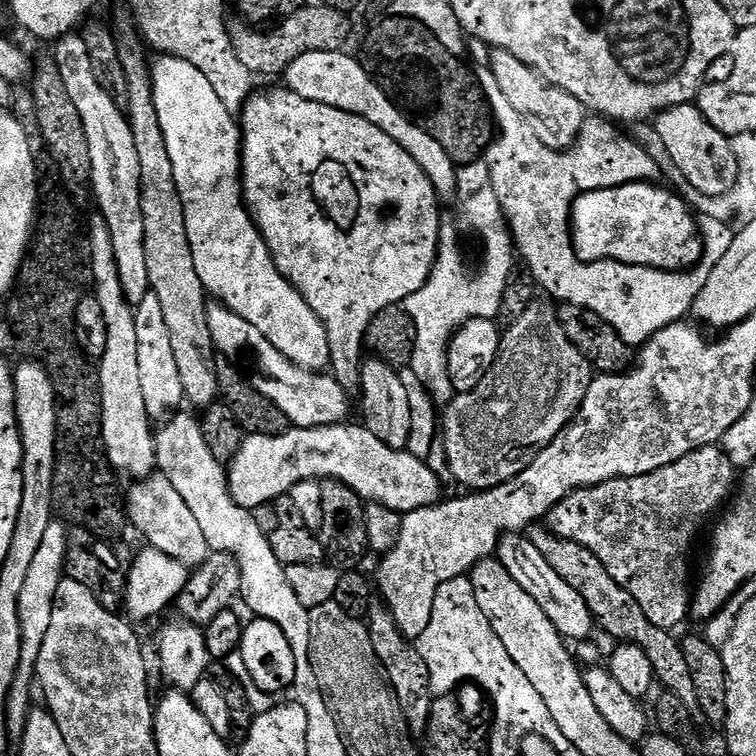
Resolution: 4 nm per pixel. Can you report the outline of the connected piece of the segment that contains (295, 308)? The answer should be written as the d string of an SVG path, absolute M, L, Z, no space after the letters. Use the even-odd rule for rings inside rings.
M161 55L159 59L160 61L157 64L155 61L150 68L152 74L152 97L154 98L154 106L158 110L158 122L162 130L162 138L166 138L166 150L170 150L170 162L174 166L174 182L178 186L178 194L182 198L182 206L186 214L186 234L190 238L190 250L194 250L194 270L198 270L198 278L202 278L205 289L209 293L216 292L215 299L219 303L226 305L229 310L236 312L242 318L246 318L246 322L250 322L250 326L258 326L258 330L262 334L266 334L269 342L279 352L286 354L286 358L290 358L292 364L297 364L299 368L304 368L308 372L323 373L330 364L328 332L322 326L318 314L314 314L314 310L310 310L310 306L302 298L302 294L298 294L296 287L274 266L272 255L264 239L260 237L260 231L256 229L256 223L252 221L252 216L248 212L248 206L244 202L242 195L242 173L240 170L242 133L237 117L230 110L226 110L226 106L218 98L218 94L214 94L214 86L210 86L210 82L206 79L206 74L202 74L202 70L198 70L196 66L190 66L190 62L178 59L176 56Z

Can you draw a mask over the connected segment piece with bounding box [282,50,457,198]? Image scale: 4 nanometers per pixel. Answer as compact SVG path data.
M344 50L311 52L302 54L302 58L294 58L294 62L290 62L288 69L282 73L283 87L310 102L322 102L326 106L334 106L338 110L346 110L353 112L356 116L366 118L374 126L378 126L378 130L390 134L390 138L394 138L394 142L398 142L398 146L402 146L402 150L406 150L406 154L410 154L410 158L414 158L414 162L422 166L437 196L451 197L456 190L457 165L444 153L442 146L438 146L438 142L434 142L434 138L426 134L426 130L412 123L393 104L392 99L368 77L368 72L359 59L355 55L347 56L346 53L347 51Z

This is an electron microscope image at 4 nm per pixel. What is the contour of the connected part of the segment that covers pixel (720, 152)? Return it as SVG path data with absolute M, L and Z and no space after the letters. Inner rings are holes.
M695 103L664 109L655 117L654 127L666 146L666 154L678 161L688 188L698 190L703 196L721 196L732 189L738 178L738 162L731 139L714 130Z

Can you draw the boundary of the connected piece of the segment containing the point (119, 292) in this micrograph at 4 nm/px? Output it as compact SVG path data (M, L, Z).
M93 215L92 228L87 229L88 245L92 251L91 283L94 285L94 295L102 306L102 313L106 324L106 353L98 362L97 376L99 378L100 397L102 398L102 430L103 442L107 450L109 463L115 471L126 472L133 479L146 479L157 469L155 433L150 428L151 417L146 410L145 399L142 398L141 382L138 367L138 339L135 330L135 311L124 296L122 282L119 280L118 268L114 258L114 244L110 242L110 230L106 226L103 216Z

